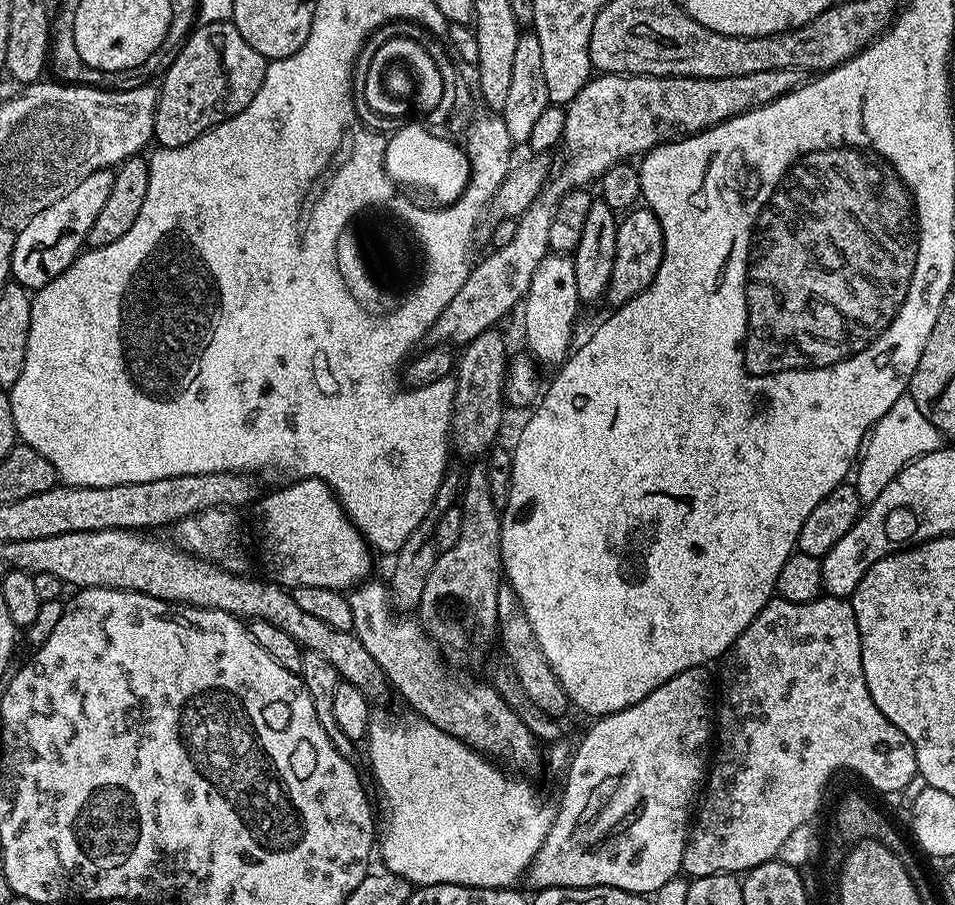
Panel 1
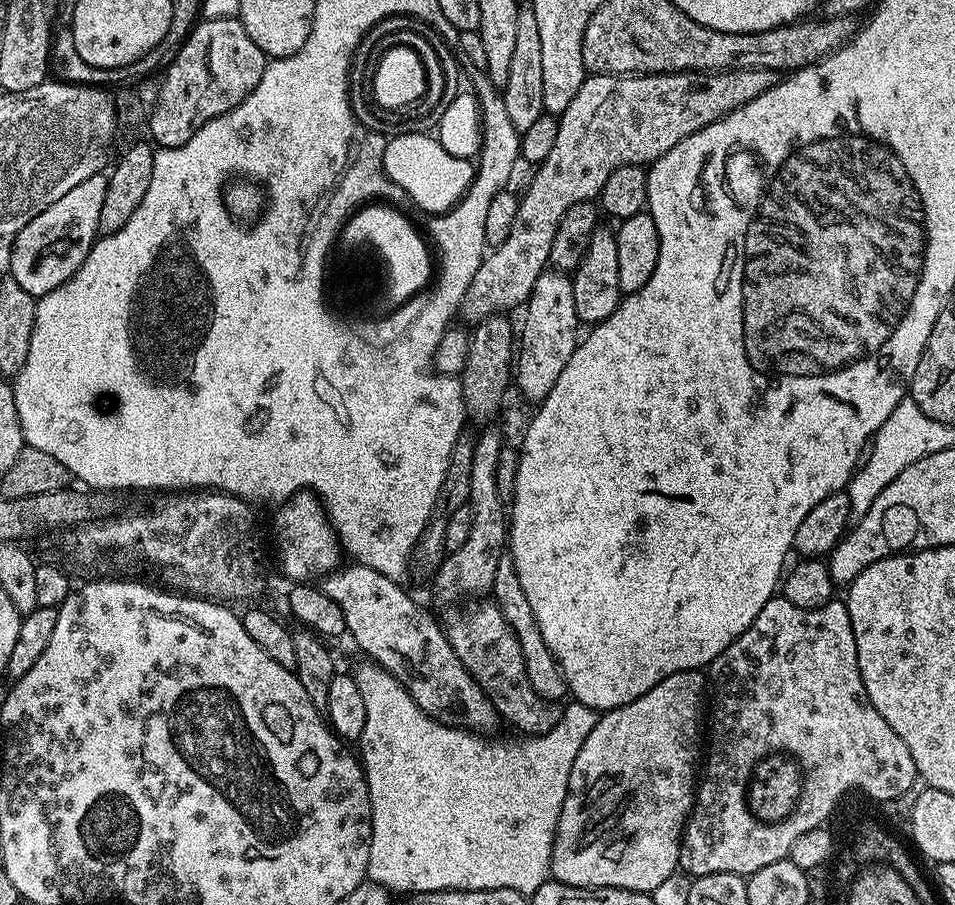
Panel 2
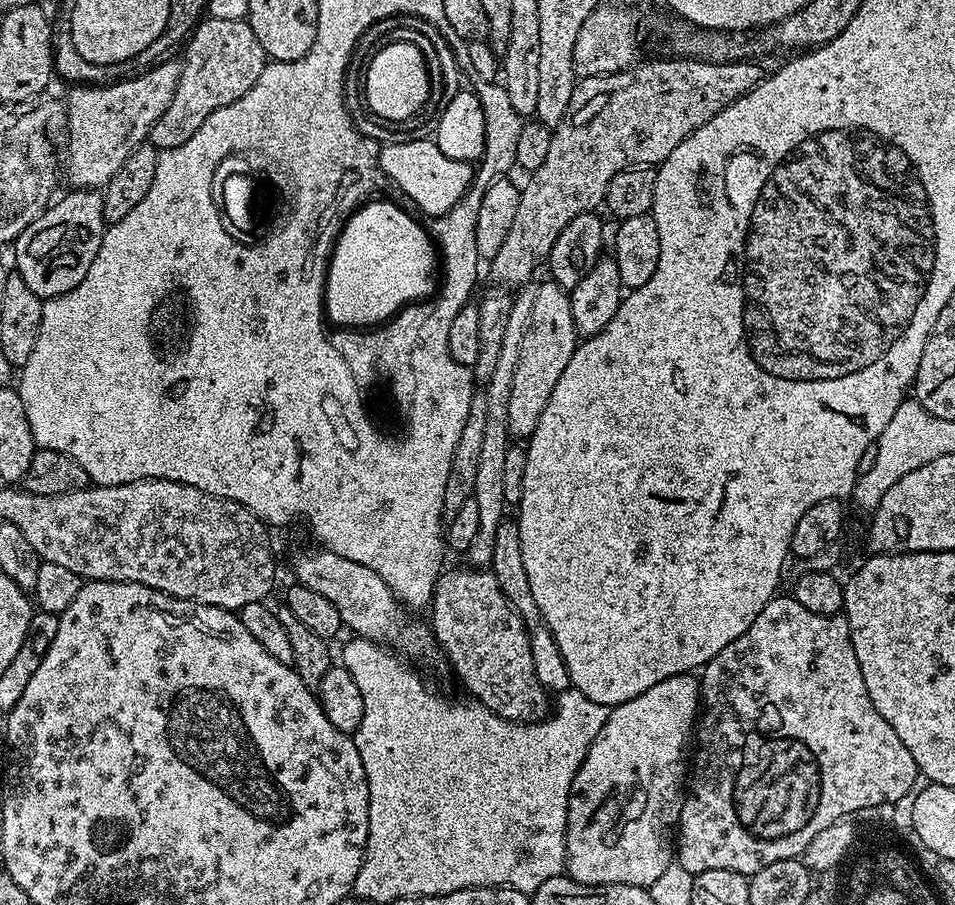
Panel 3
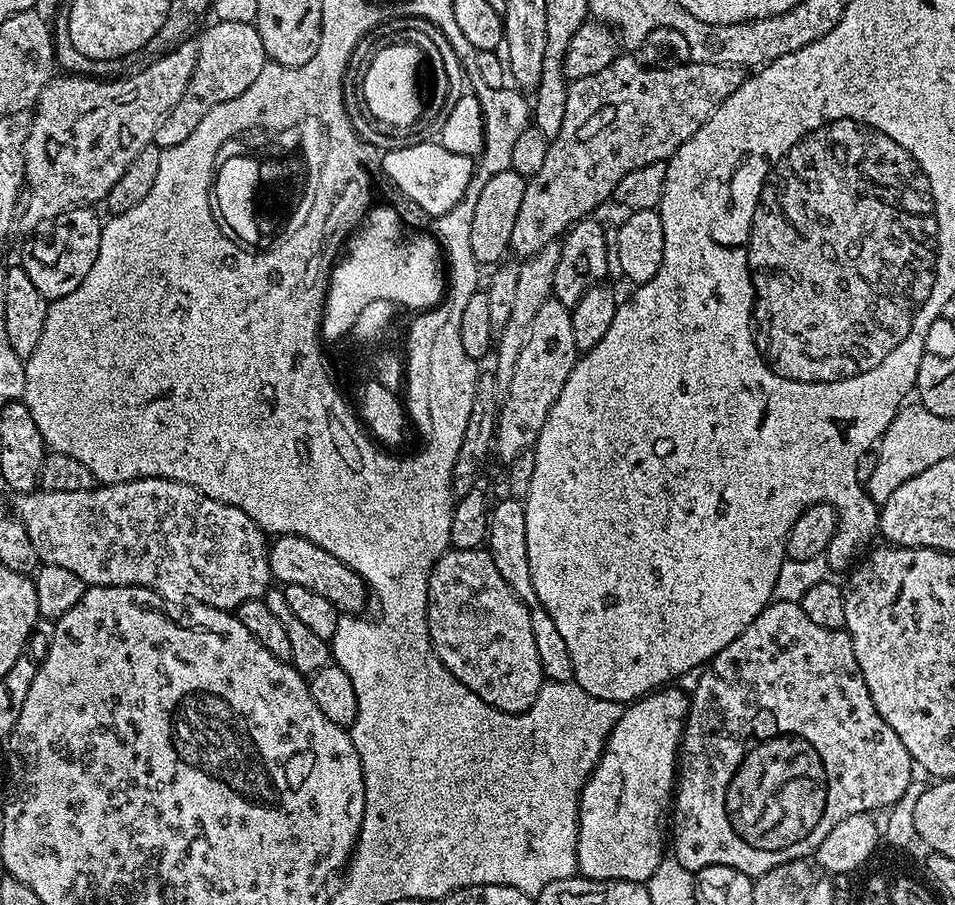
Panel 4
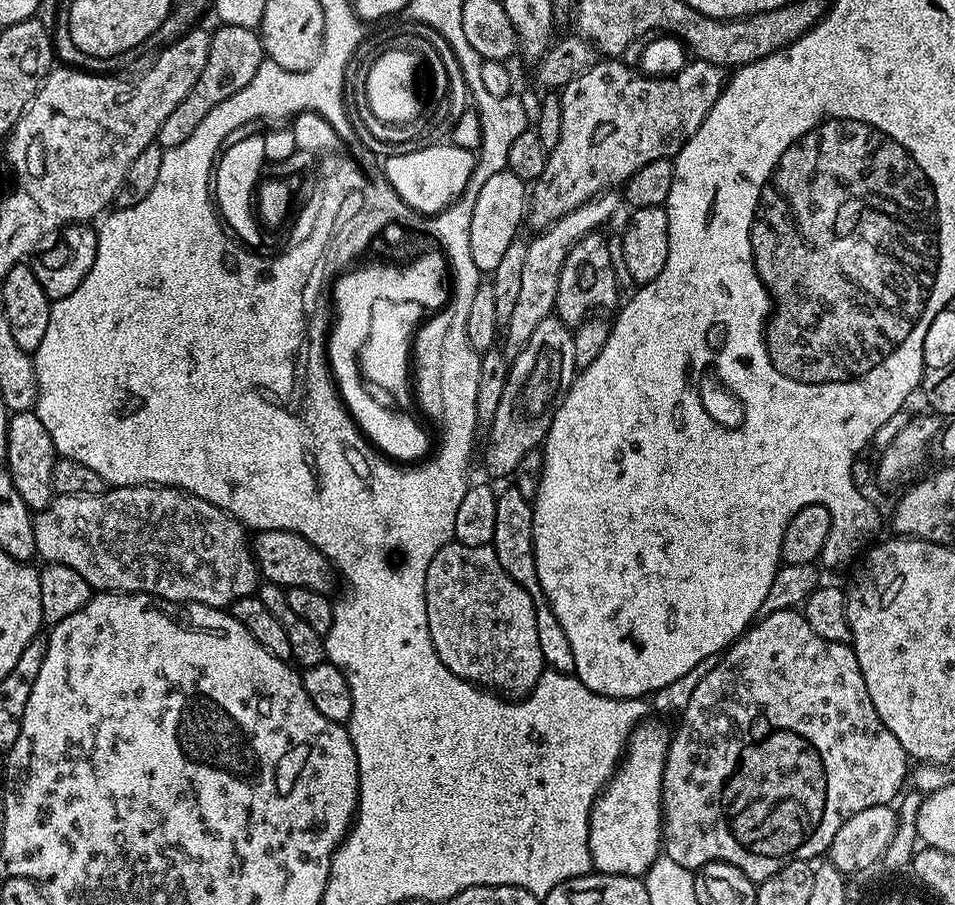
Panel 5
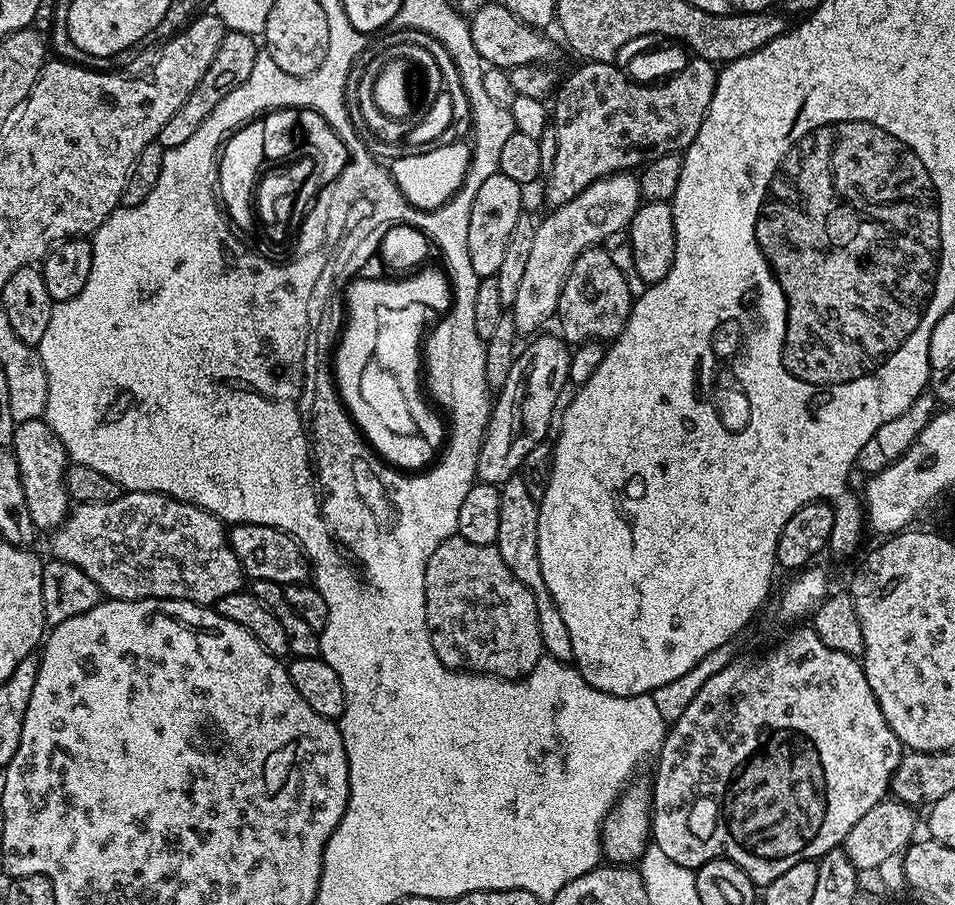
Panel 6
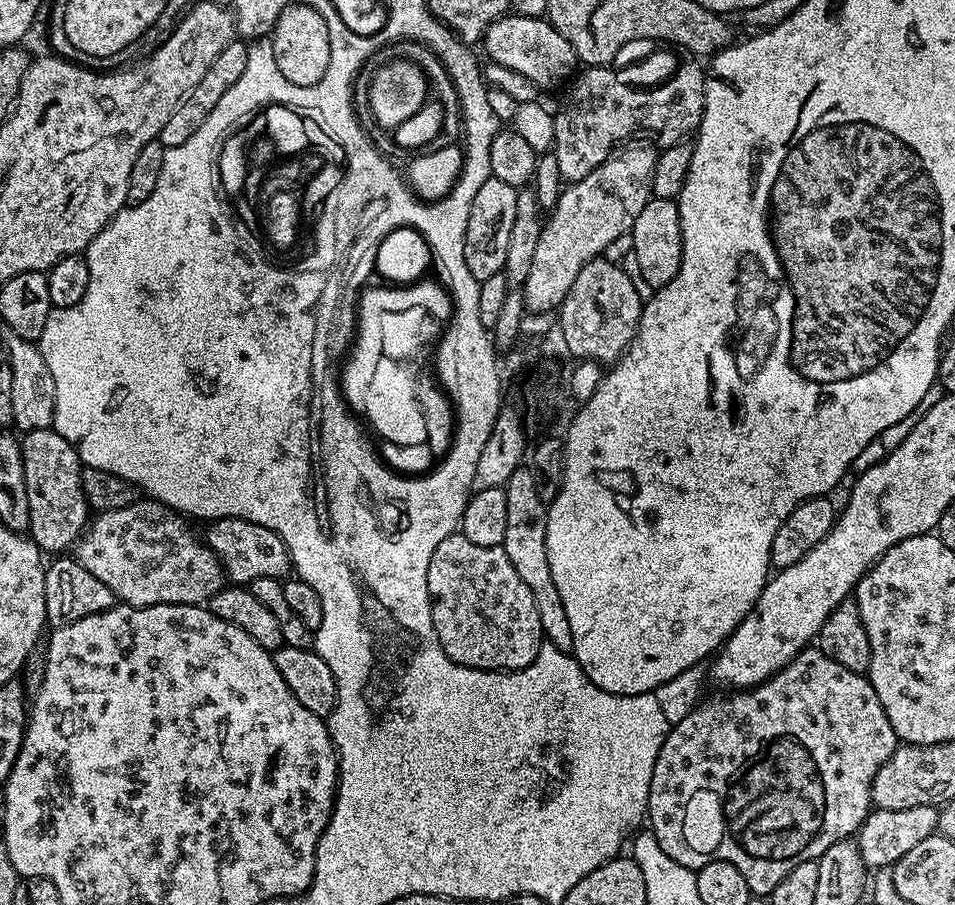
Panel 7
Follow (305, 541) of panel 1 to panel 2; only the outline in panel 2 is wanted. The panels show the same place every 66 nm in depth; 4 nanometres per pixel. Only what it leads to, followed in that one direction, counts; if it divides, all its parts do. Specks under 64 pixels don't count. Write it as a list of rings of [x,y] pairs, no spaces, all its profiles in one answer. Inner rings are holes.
[[[301,490],[294,493],[289,500],[284,501],[275,509],[276,517],[272,520],[272,536],[276,539],[276,556],[280,559],[280,568],[289,576],[292,582],[308,582],[313,578],[323,578],[329,572],[341,567],[342,549],[339,540],[336,539],[336,531],[328,520],[328,514],[320,503],[319,496],[314,492]]]

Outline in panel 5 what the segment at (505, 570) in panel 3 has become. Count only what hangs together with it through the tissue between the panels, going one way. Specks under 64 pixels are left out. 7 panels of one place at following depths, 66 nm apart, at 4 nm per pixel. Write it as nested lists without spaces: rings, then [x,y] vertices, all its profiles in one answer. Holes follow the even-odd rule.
[[[508,486],[496,497],[496,513],[494,517],[494,538],[491,542],[494,554],[498,554],[498,562],[522,590],[530,594],[534,601],[534,618],[538,622],[538,646],[542,646],[542,658],[545,665],[553,672],[575,673],[574,649],[566,639],[566,630],[562,630],[562,622],[554,618],[554,610],[545,598],[542,586],[538,582],[538,570],[534,562],[534,542],[532,541],[532,501],[522,498],[514,486]]]

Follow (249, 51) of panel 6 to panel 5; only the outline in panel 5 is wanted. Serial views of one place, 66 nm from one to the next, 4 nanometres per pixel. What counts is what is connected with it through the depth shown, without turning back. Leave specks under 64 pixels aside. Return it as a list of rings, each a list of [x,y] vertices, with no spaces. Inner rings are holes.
[[[228,24],[218,28],[217,32],[211,33],[210,54],[206,58],[206,67],[203,68],[202,74],[198,74],[198,82],[194,82],[190,94],[186,94],[186,98],[182,98],[182,102],[174,106],[174,110],[158,130],[155,143],[163,149],[173,148],[181,142],[186,142],[191,132],[202,123],[202,118],[206,118],[206,114],[210,114],[210,110],[214,110],[218,102],[226,102],[230,94],[238,94],[242,86],[249,84],[250,78],[258,74],[266,59],[264,43],[253,29]]]

